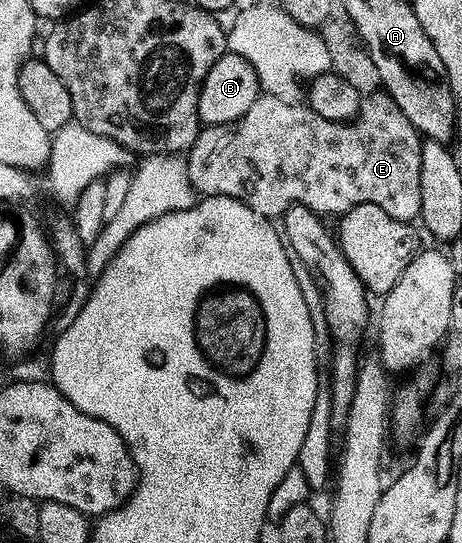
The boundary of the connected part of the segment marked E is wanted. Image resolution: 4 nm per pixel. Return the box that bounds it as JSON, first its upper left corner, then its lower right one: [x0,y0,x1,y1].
[187,91,423,221]

